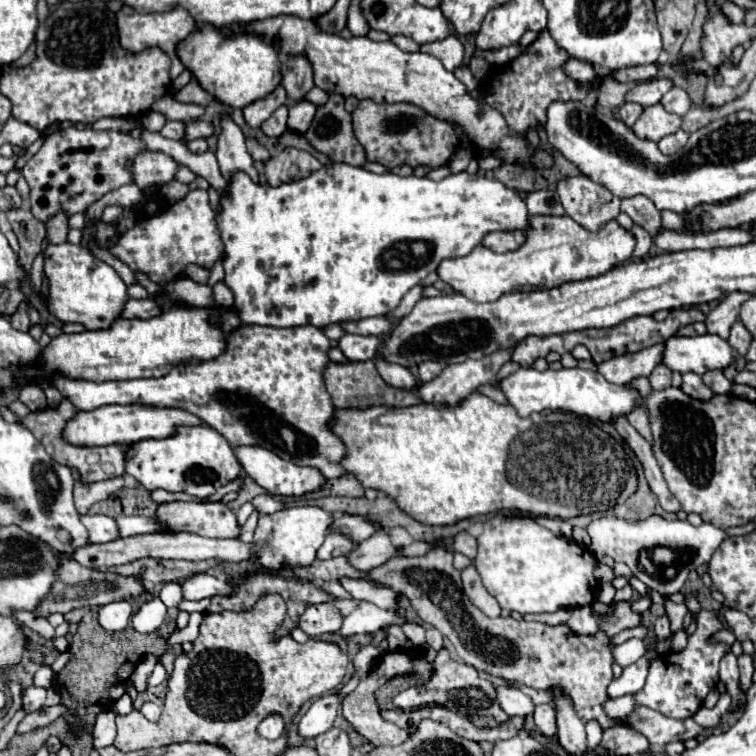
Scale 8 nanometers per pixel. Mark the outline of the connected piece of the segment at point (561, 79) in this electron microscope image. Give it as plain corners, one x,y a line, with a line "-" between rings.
544,28
538,32
536,40
514,60
510,60
504,66
494,66
484,78
484,92
478,98
482,106
490,104
496,108
504,118
510,130
524,136
530,128
536,128
538,124
546,124
546,110
552,102
570,102
570,100
584,100
592,90
600,86
600,76
596,76
590,84
580,84
572,80
564,72
564,64
570,60
570,54
562,50
550,32

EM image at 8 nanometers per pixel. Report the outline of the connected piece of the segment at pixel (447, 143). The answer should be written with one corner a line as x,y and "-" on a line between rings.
362,100
352,112
352,120
356,140
364,146
368,162
378,162
388,168
396,168
402,164
408,164
412,168
438,168
448,162
458,144
458,134
450,122
434,118
428,112
422,112
422,108
408,102
374,104
372,100

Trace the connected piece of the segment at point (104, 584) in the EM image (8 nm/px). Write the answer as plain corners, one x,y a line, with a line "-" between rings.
68,562
68,564
62,564
58,570
56,570
56,582
58,582
58,588
54,588
46,600
34,610
34,616
38,618
48,618
50,614
56,614
56,612
62,612
62,614
68,614
70,610
74,608
84,608
84,606
102,606
102,604
108,604
108,602
114,602
114,600
124,600
128,596
138,596
142,594
142,584
136,580
136,578
124,578
124,576
118,576
118,574
110,574
110,572
98,572
98,570
92,570
92,568
84,568
80,564
74,564
74,562

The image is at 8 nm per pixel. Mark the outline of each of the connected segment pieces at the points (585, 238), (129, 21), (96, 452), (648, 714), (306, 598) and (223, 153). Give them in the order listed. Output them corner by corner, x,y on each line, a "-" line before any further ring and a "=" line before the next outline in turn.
530,216
526,242
512,252
498,254
478,244
468,256
444,260
436,274
442,282
476,302
492,302
508,292
550,290
566,282
578,282
600,276
632,258
634,238
618,222
606,222
598,232
590,232
570,216
=
122,6
122,10
116,16
118,16
118,32
120,32
122,48
126,48
130,52
142,52
146,48
158,46
172,60
172,78
176,78
184,70
184,64
176,54
176,46
182,40
186,40
192,32
198,32
196,20
184,8
174,8
170,12
160,12
160,14
140,14
130,6
=
64,398
56,408
46,408
46,410
38,410
38,412
30,412
26,418
22,418
20,422
34,432
34,436
38,436
38,440
42,442
42,446
46,448
46,452
64,466
76,468
82,476
84,482
98,482
98,480
106,480
106,478
114,478
114,476
124,476
124,468
126,468
126,458
128,458
128,450
130,444
110,444
110,446
74,446
68,444
64,440
64,426
68,420
72,420
78,414
76,406
=
646,706
636,708
624,726
636,728
650,740
650,744
656,744
656,746
666,746
668,742
684,742
690,738
698,738
704,732
704,728
698,726
692,718
674,720
=
270,572
270,592
280,594
284,598
284,602
286,602
286,608
288,608
286,620
276,630
276,638
288,636
290,630
298,626
298,618
302,616
306,606
314,606
314,604
322,604
322,602
332,602
334,600
328,592
324,592
318,586
314,586
312,582
284,578
284,576
274,574
274,572
=
228,114
220,116
220,134
218,134
216,158
218,158
220,172
224,178
230,176
230,172
242,170
252,180
258,180
258,172
252,166
252,156
248,154
246,144
244,144
244,134

